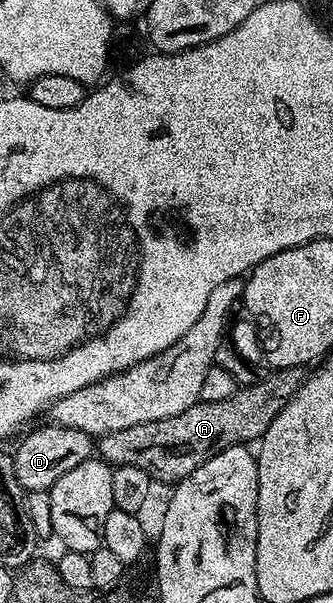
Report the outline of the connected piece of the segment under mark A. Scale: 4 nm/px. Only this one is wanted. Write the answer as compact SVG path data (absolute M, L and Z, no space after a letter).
M300 367L271 369L268 374L264 381L263 378L257 379L251 385L236 388L235 394L229 399L221 399L221 403L199 401L181 411L181 415L107 433L98 438L98 456L112 467L129 465L143 468L156 482L181 482L213 455L234 445L258 442L269 423L281 415L285 403L293 399L305 380L304 370Z

